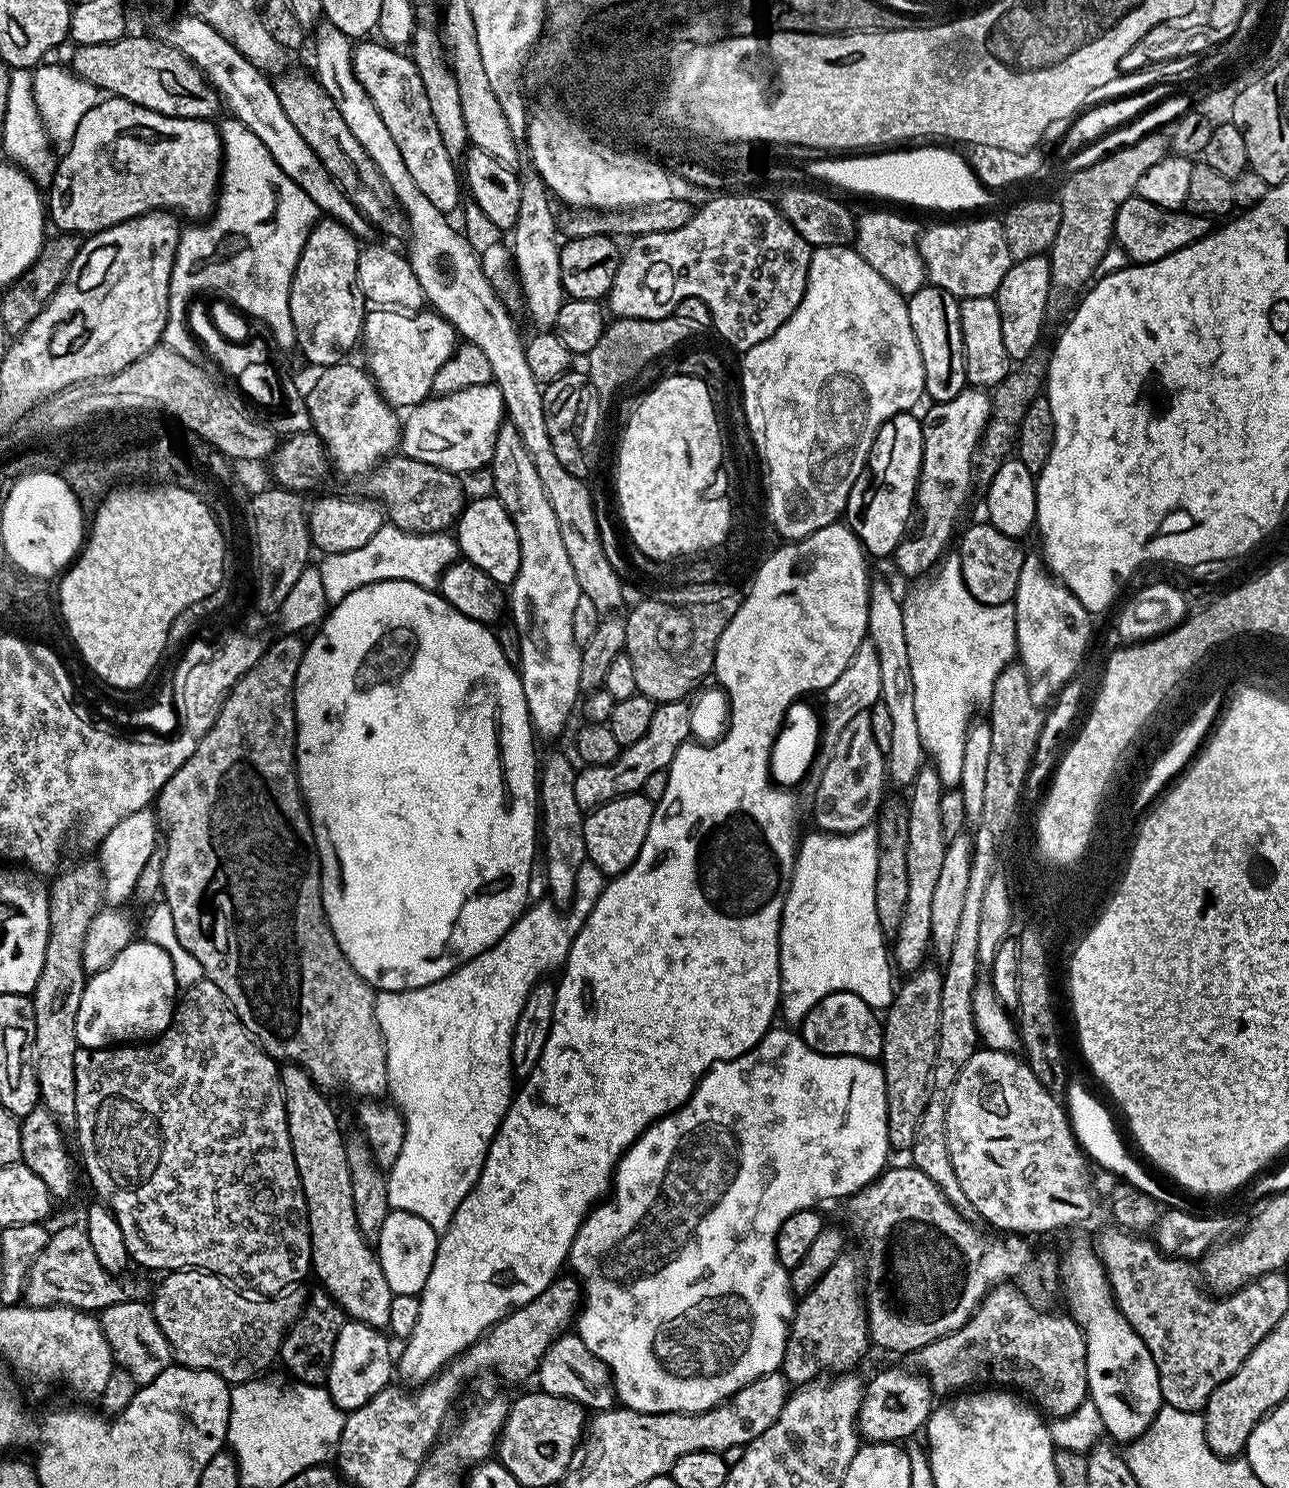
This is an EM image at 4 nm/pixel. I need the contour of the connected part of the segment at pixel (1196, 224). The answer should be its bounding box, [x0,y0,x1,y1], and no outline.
[1114,195,1213,264]

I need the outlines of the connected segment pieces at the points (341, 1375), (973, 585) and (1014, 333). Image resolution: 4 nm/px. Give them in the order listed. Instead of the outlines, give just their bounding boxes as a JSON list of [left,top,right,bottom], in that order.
[[326,1320,394,1413],[958,522,1026,604],[995,254,1051,361]]

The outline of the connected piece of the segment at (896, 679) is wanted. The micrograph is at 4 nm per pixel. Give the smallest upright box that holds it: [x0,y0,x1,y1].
[867,579,926,786]

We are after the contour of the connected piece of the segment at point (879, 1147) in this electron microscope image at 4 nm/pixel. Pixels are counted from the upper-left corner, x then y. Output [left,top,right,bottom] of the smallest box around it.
[570,1026,889,1415]

